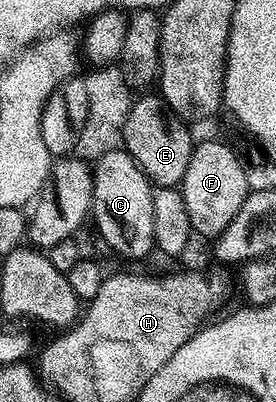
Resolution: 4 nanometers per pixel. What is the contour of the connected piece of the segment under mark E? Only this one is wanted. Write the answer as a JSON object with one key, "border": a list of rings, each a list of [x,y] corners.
{"border":[[[144,93],[135,100],[126,118],[123,139],[123,150],[142,169],[142,173],[157,187],[179,188],[186,177],[186,169],[190,166],[190,153],[194,146],[194,138],[188,132],[189,124],[177,117],[166,105],[166,101],[156,93]]]}

